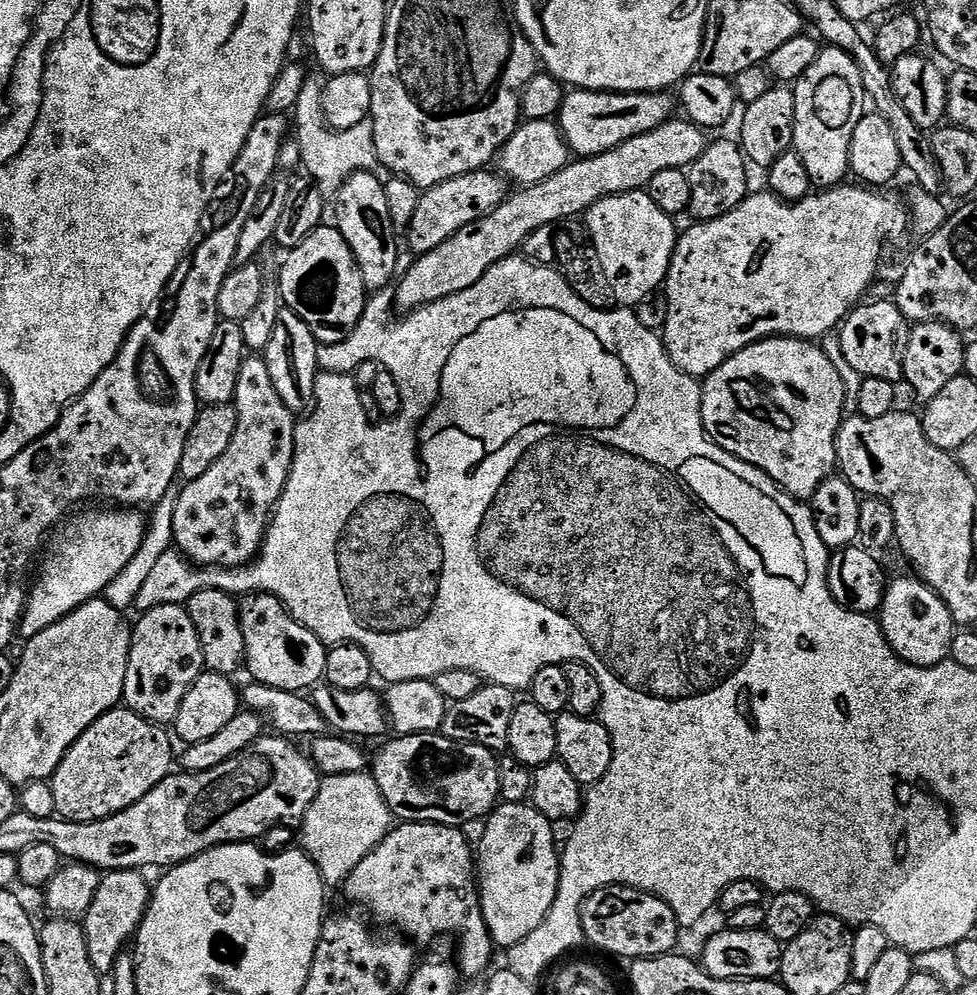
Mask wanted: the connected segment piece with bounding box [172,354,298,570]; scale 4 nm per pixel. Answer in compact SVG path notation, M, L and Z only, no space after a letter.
M249 355L238 370L234 407L238 414L238 426L234 430L234 438L230 438L230 446L226 446L226 454L222 454L222 458L218 458L218 462L214 462L214 466L202 474L202 478L194 478L183 485L184 489L176 500L176 509L172 512L175 547L196 566L239 570L260 555L260 545L264 543L270 517L284 493L296 453L297 417L293 416L282 398L278 398L268 364L259 355Z

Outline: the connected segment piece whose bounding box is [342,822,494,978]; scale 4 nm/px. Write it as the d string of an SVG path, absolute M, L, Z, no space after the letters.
M397 823L392 831L386 834L386 838L382 838L382 842L378 842L378 846L374 846L374 850L370 850L370 854L366 854L366 858L348 875L342 885L342 891L354 903L361 904L378 923L405 932L400 934L417 945L428 944L435 936L457 936L460 939L458 971L461 977L480 978L493 967L491 964L494 945L480 909L474 848L473 845L472 848L468 845L467 838L460 832L463 831L459 827L451 828L445 824Z

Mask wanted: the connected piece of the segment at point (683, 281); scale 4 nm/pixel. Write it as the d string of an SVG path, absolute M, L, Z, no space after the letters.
M837 186L825 188L810 194L805 200L797 200L789 203L772 195L767 190L750 194L730 214L726 214L717 220L706 220L693 223L688 233L681 235L676 242L676 249L670 262L670 270L666 281L668 288L668 317L664 320L664 332L662 339L664 348L669 358L678 366L680 372L697 378L708 378L714 370L718 370L734 354L741 352L746 346L757 344L759 340L770 340L777 336L790 336L798 340L819 341L828 333L835 333L844 323L849 312L857 307L865 299L866 293L873 287L877 279L876 271L880 268L880 255L884 252L884 240L898 235L903 224L900 204L892 196L887 196L887 191L873 190L868 186L856 186L860 188L848 188L849 186Z

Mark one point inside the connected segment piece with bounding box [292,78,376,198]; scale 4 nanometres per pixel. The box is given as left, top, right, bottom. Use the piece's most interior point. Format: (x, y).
(331, 157)

